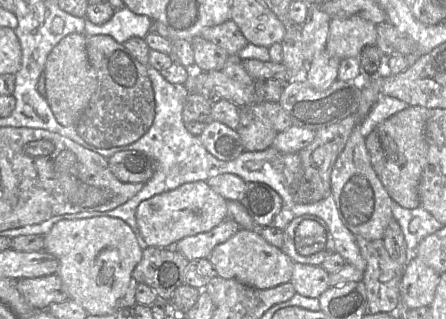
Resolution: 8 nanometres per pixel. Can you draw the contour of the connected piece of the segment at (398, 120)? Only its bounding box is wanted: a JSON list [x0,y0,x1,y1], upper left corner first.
[366,106,429,209]

